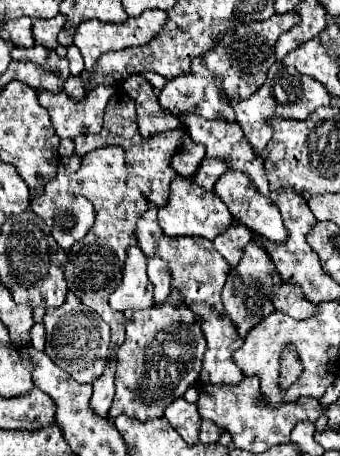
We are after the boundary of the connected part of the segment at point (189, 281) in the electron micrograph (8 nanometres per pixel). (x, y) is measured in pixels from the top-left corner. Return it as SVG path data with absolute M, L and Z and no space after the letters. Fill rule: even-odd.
M148 203L146 215L138 219L136 223L136 239L138 247L144 251L146 257L160 257L168 261L170 273L172 273L172 289L176 289L182 295L182 301L188 309L192 309L196 315L202 317L202 331L206 335L208 347L204 351L202 359L202 371L200 381L208 381L214 385L228 385L228 383L240 383L244 379L238 365L232 361L232 353L242 347L242 337L236 333L232 321L226 317L220 293L224 287L224 281L230 273L228 263L222 259L222 255L214 249L212 241L202 237L166 237L158 225L156 219L158 207L154 203Z

